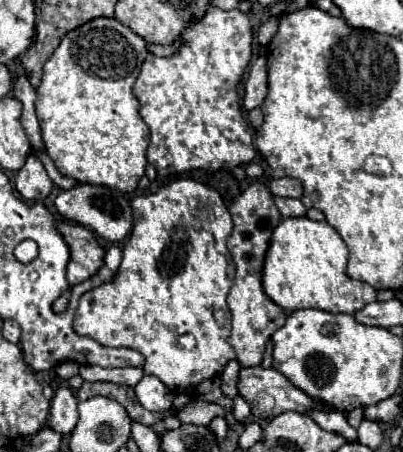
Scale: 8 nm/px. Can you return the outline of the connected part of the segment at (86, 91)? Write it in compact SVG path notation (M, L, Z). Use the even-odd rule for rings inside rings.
M114 17L92 19L62 37L58 49L46 61L40 87L36 89L36 117L40 121L42 141L46 145L46 153L62 175L72 177L78 183L104 185L122 193L132 193L138 187L146 169L150 129L138 113L140 103L132 95L132 85L140 73L146 53L146 41Z

